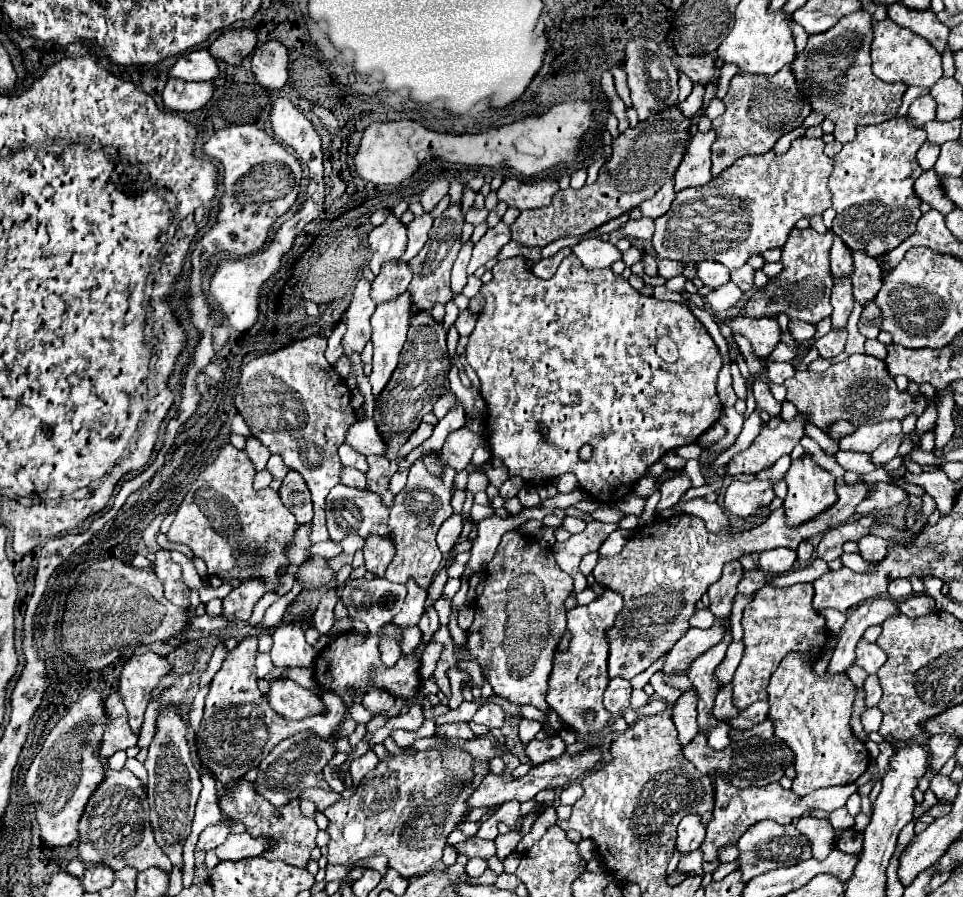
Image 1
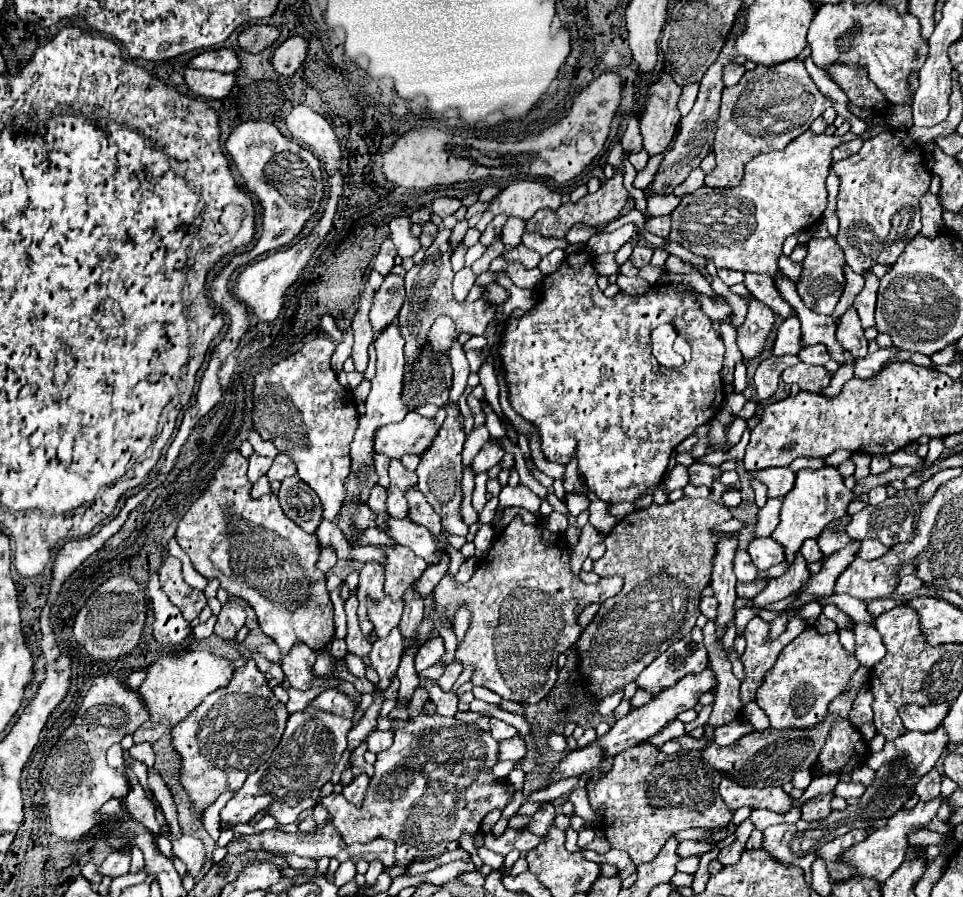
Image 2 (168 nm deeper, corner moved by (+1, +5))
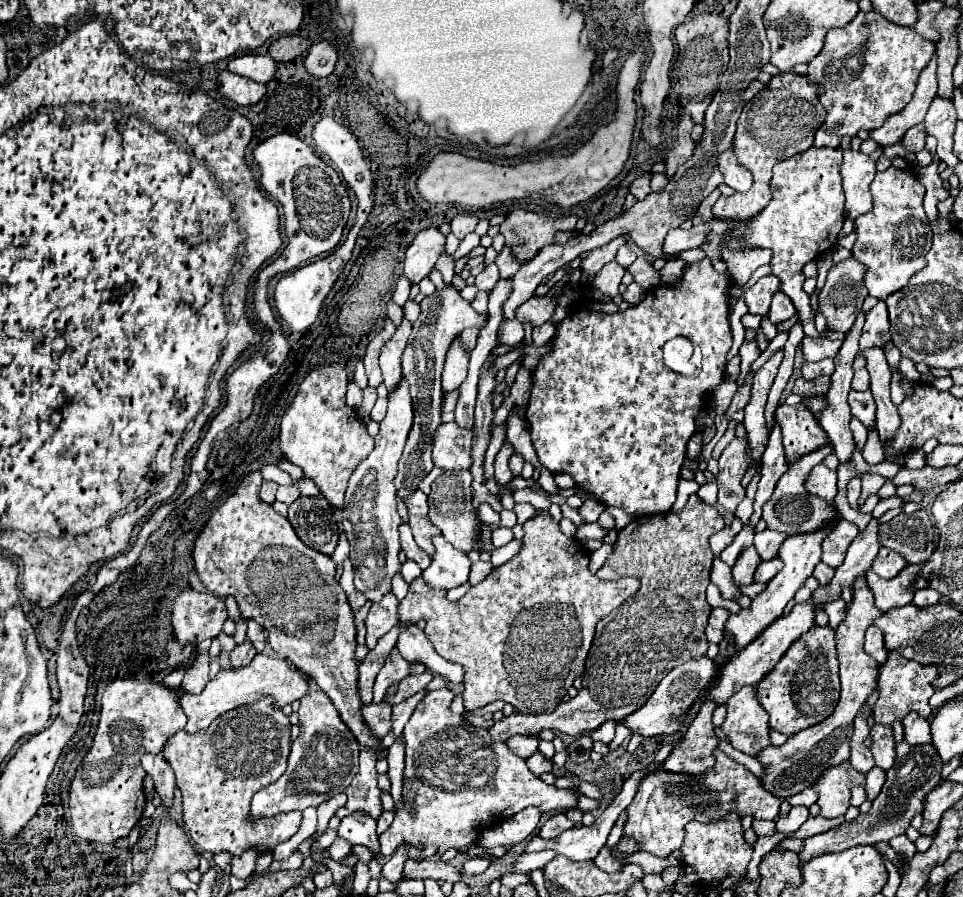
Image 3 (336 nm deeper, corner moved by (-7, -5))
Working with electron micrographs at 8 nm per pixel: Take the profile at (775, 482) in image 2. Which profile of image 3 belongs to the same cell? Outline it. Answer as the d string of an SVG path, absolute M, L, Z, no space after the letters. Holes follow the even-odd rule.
M817 464L809 474L807 490L827 502L833 502L837 494L837 472L829 470L825 464Z

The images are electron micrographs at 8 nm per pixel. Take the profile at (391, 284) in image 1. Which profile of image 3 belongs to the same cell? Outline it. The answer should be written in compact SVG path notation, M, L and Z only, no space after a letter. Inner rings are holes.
M403 318L401 326L397 328L395 336L383 346L379 356L379 366L383 372L383 384L387 386L389 394L399 386L401 382L401 354L407 346L407 340L411 336L411 324Z

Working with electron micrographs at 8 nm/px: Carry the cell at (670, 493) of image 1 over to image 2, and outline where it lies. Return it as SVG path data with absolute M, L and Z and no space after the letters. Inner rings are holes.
M693 462L689 466L689 484L693 484L693 486L711 488L713 478L719 478L719 476L721 476L721 472L717 466L707 466L707 464L699 464L699 462Z

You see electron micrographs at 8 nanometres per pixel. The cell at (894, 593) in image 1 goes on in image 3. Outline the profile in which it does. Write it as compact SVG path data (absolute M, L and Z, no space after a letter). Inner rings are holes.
M925 588L925 590L917 590L915 592L915 598L913 598L913 604L917 606L933 606L939 602L939 594L933 590L933 588Z

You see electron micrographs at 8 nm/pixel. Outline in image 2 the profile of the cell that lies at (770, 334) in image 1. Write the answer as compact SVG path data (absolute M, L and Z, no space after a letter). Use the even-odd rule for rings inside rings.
M785 318L775 334L775 344L773 344L773 356L783 356L783 354L799 354L803 348L801 344L801 326L799 318Z

